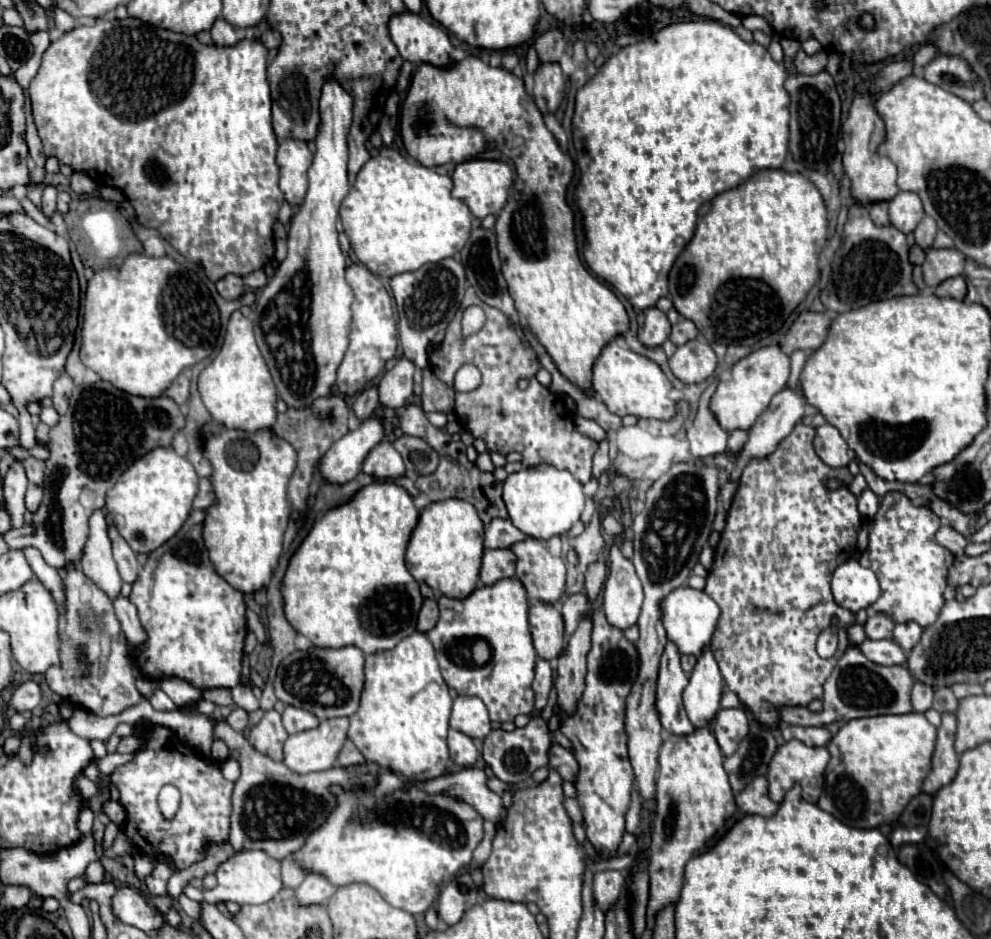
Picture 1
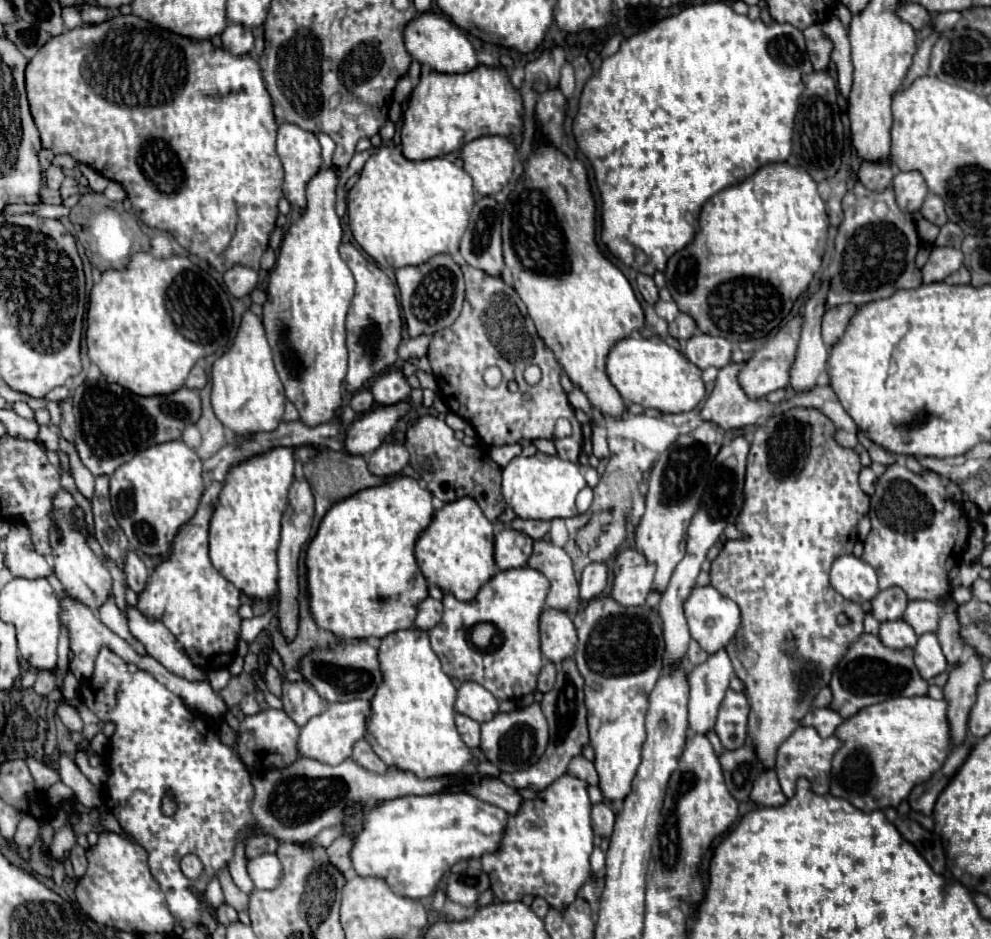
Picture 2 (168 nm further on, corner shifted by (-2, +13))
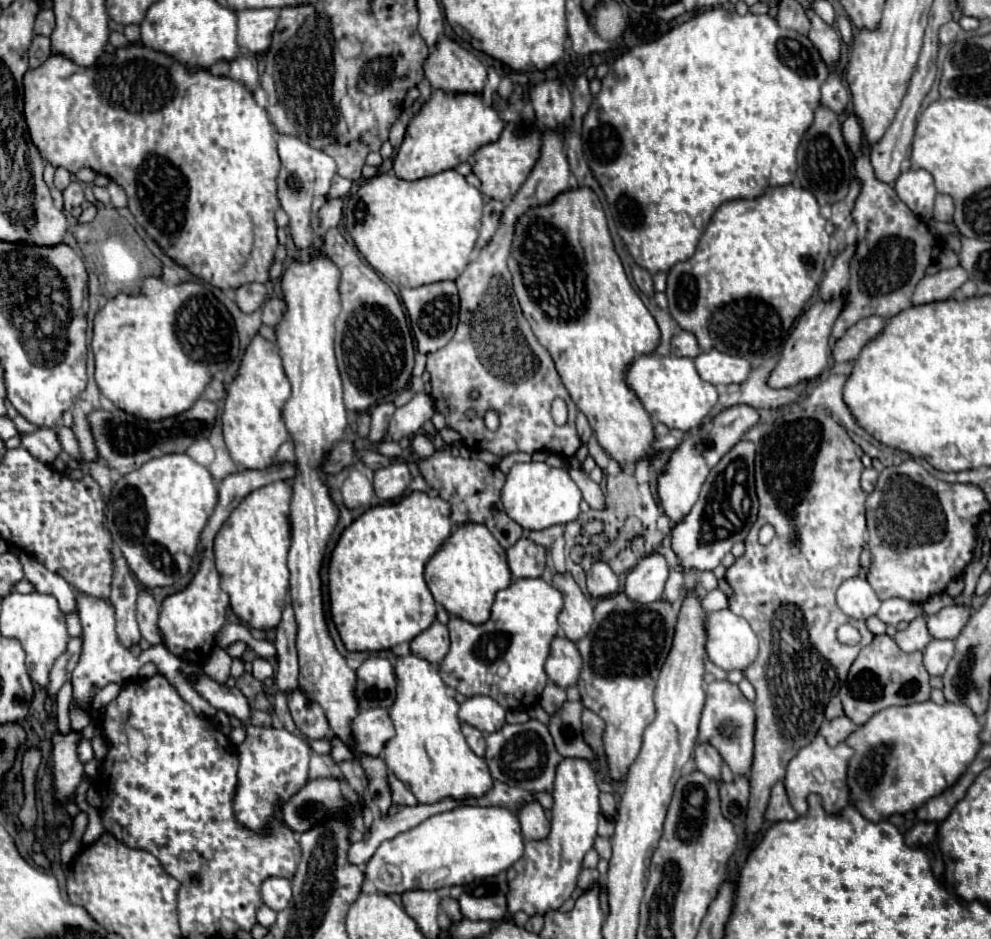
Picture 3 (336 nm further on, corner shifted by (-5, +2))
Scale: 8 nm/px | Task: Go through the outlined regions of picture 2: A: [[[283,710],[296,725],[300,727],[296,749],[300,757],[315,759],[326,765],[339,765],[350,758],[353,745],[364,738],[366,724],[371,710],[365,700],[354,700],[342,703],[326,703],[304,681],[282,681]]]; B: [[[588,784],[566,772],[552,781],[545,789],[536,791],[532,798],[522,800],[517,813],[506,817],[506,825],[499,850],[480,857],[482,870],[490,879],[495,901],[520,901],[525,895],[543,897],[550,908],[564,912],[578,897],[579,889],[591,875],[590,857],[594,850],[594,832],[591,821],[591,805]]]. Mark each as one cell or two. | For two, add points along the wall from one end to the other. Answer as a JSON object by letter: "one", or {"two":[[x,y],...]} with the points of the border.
{"A":{"two":[[327,703],[320,713],[313,716],[300,728]]},"B":"one"}

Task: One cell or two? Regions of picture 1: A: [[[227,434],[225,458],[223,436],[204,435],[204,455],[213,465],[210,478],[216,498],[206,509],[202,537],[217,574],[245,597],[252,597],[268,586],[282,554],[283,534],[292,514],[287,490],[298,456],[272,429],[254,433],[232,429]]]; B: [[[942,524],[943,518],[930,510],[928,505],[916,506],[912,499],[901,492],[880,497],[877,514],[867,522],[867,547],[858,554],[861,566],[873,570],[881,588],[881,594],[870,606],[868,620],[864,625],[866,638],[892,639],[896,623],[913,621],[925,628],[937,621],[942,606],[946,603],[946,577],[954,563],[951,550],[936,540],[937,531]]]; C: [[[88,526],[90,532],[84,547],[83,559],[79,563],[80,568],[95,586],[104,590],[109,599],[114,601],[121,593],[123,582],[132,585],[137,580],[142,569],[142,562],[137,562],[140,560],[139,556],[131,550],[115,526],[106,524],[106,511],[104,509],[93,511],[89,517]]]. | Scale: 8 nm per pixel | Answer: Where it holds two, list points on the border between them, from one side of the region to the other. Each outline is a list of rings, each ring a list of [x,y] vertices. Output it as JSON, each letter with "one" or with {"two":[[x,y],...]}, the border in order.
{"A":"one","B":{"two":[[869,612],[885,612],[896,622]]},"C":{"two":[[108,525],[107,534],[111,545],[112,558],[123,581]]}}

